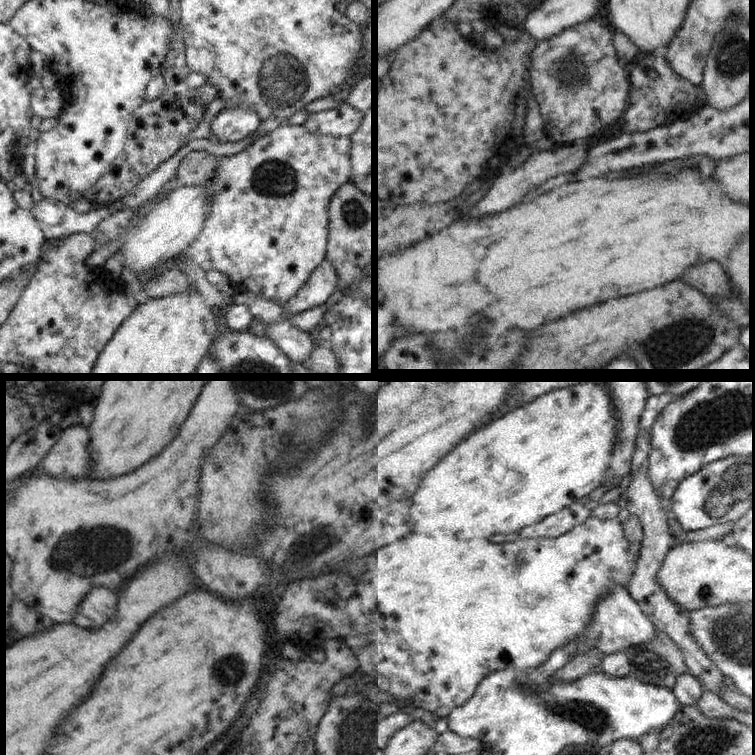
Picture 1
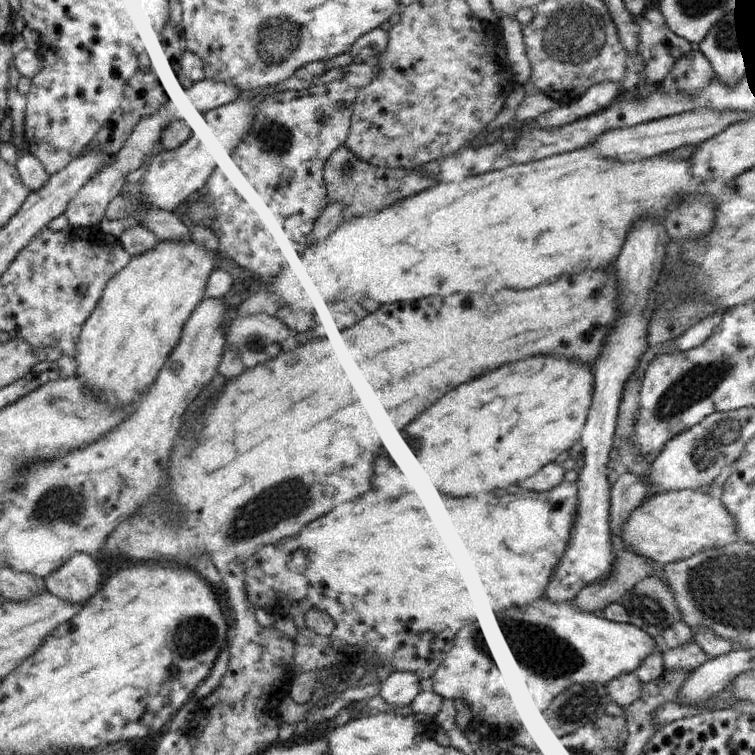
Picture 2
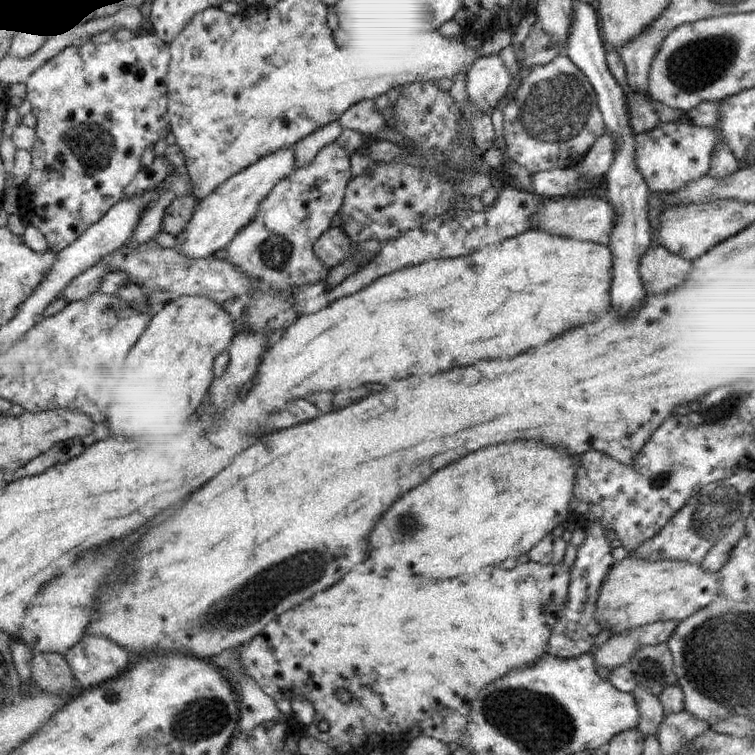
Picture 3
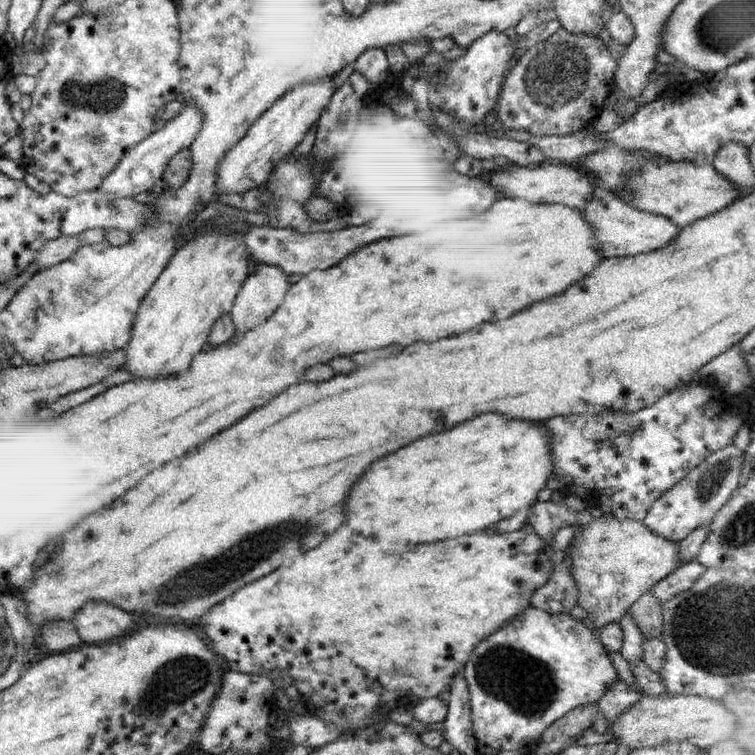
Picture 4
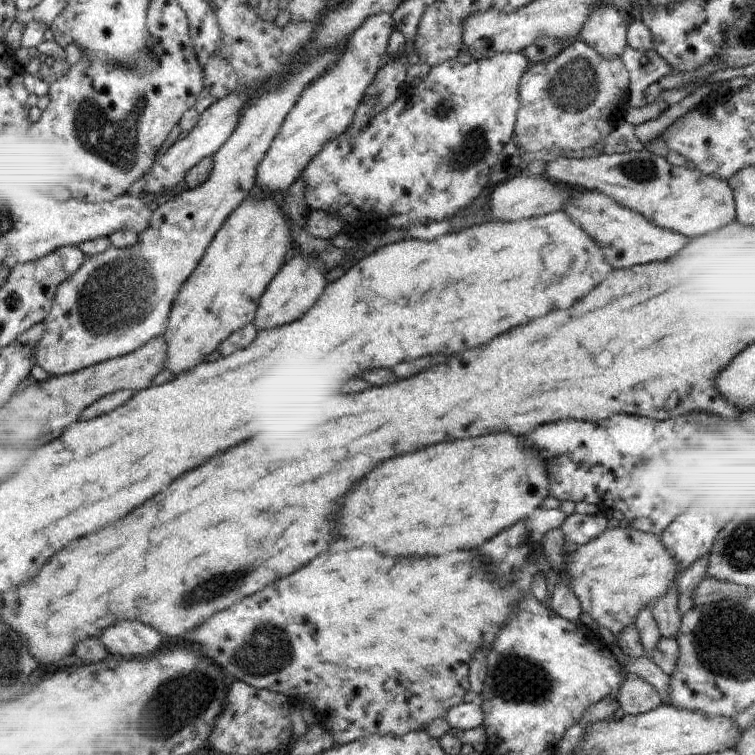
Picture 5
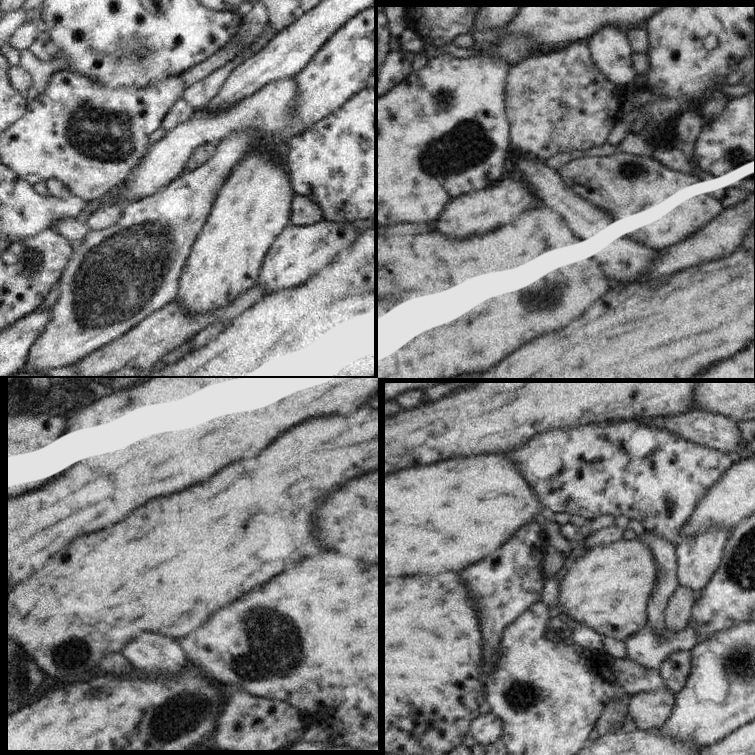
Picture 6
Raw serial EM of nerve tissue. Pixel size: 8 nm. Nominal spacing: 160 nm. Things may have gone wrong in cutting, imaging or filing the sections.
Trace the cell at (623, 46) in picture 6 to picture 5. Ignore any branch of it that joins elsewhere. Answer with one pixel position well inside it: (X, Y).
(605, 31)

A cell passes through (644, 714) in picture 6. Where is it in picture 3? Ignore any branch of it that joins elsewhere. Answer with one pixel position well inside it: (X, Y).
(627, 746)

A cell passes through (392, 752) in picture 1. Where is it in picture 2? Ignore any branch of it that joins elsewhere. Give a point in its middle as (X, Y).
(401, 689)

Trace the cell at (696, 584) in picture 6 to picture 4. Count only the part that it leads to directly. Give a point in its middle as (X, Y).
(692, 505)

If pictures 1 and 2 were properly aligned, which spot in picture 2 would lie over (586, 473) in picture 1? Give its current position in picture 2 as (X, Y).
(574, 426)

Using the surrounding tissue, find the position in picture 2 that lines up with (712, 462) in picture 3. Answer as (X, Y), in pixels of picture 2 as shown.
(711, 397)

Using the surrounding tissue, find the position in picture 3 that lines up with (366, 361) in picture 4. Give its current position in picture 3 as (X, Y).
(367, 401)

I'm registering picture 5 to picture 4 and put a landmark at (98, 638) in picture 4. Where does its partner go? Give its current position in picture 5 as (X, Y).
(114, 646)

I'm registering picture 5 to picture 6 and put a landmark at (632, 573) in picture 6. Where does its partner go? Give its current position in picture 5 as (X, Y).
(622, 559)

